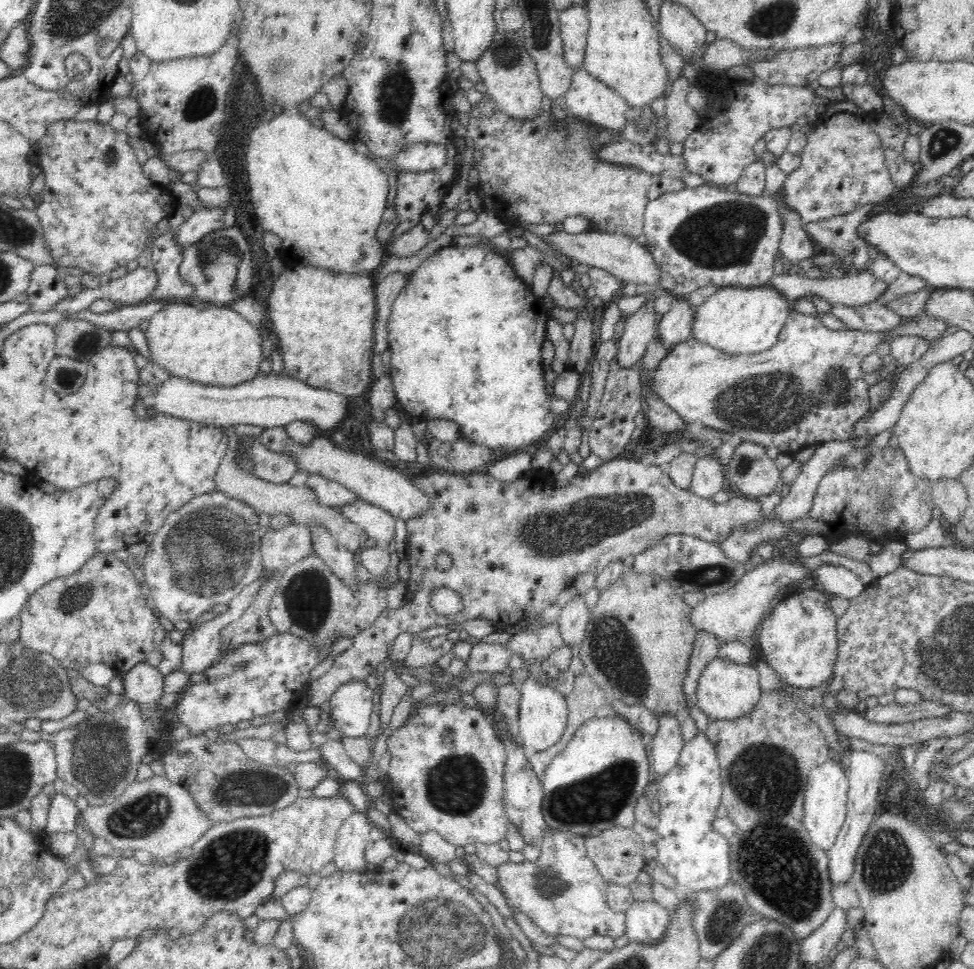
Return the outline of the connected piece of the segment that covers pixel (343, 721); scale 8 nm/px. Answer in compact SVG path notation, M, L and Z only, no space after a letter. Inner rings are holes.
M352 680L352 682L342 684L330 698L330 708L332 710L329 716L334 719L333 728L340 731L344 737L357 738L365 736L370 725L375 691L367 686L366 680Z

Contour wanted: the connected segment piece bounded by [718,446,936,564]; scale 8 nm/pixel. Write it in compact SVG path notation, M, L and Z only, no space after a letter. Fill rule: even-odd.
M884 447L882 449L874 449L871 455L856 468L844 468L837 466L832 471L826 472L820 482L818 482L816 494L812 503L812 508L808 511L808 516L803 519L788 521L780 521L780 519L768 518L755 530L749 530L747 527L738 526L730 532L726 540L718 543L722 553L726 557L744 564L747 560L756 560L756 546L758 542L768 539L778 539L790 534L792 530L800 536L816 536L820 534L826 538L829 543L837 542L840 538L848 537L849 535L862 534L870 541L882 541L890 537L890 540L900 540L906 534L916 532L920 528L924 528L928 522L932 522L936 513L933 510L934 504L932 500L932 481L922 479L910 473L909 465L904 456L904 451L897 448ZM889 500L889 509L884 513L880 513L880 506Z

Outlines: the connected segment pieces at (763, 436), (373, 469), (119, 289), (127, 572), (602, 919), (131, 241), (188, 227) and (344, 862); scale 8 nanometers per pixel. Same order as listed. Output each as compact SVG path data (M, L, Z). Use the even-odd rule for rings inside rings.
M792 310L776 344L768 350L756 353L754 378L742 378L740 374L740 358L744 356L724 354L691 336L669 348L657 371L654 371L651 382L644 383L644 392L654 391L686 423L702 422L705 427L730 435L738 433L744 441L754 441L765 447L774 446L782 454L802 457L820 442L850 437L855 422L868 411L869 385L864 380L865 372L860 367L868 354L876 353L882 342L889 342L896 336L917 336L923 338L930 347L936 338L942 338L949 326L945 320L934 318L926 311L889 331L830 330L817 317Z
M283 427L263 428L258 437L268 449L288 453L291 458L295 458L298 471L306 471L309 475L322 475L324 478L336 481L353 490L360 500L387 510L395 518L403 518L407 521L412 517L418 517L432 507L429 495L420 490L415 485L415 481L410 480L406 474L398 472L396 468L378 459L342 450L336 443L326 438L318 437L308 444L300 444L292 440Z
M151 268L135 269L114 284L112 302L125 306L149 301L157 284L157 274Z
M113 551L97 553L74 574L57 578L41 586L25 604L20 614L19 641L36 653L47 653L64 669L81 672L93 663L103 663L117 674L124 674L136 664L144 663L166 638L154 611L146 608L140 583L131 569ZM90 586L92 594L84 608L64 614L58 610L58 600L70 588Z
M547 828L547 832L540 840L540 858L534 862L524 863L504 862L496 866L503 896L509 907L518 908L531 918L534 924L540 927L549 936L555 934L566 934L574 938L586 938L593 934L611 936L615 939L622 935L618 928L608 928L614 924L614 911L606 903L607 882L603 879L600 871L596 868L594 861L588 856L585 840L582 836L568 830L554 830Z
M74 117L53 122L38 141L40 148L40 162L38 165L44 173L44 188L41 191L42 202L34 210L44 231L44 241L50 251L51 257L58 267L70 269L72 266L82 268L92 275L110 273L117 266L126 265L130 260L137 260L148 246L148 238L152 234L156 224L163 218L169 218L178 201L166 192L166 189L152 183L143 174L142 166L134 158L134 148L128 144L128 131L118 132L118 142L112 144L112 150L118 150L118 164L114 166L126 166L128 170L122 170L122 174L106 172L106 170L86 170L84 168L84 154L86 148L106 146L106 142L94 142L100 136L100 123L93 121L76 121Z
M231 202L217 208L203 205L192 218L188 218L179 226L176 233L176 245L184 249L199 242L200 238L205 238L217 229L234 227L235 218Z
M354 812L343 820L336 836L334 858L335 870L362 871L369 869L364 860L365 847L368 844L372 822L366 813Z

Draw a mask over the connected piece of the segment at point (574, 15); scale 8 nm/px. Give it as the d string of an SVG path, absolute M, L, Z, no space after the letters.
M573 4L559 11L559 27L566 65L574 70L582 68L589 31L587 8Z

